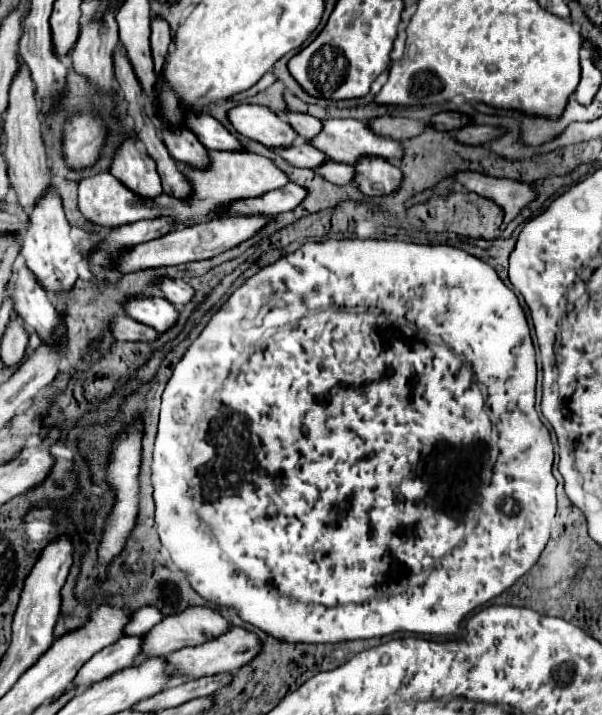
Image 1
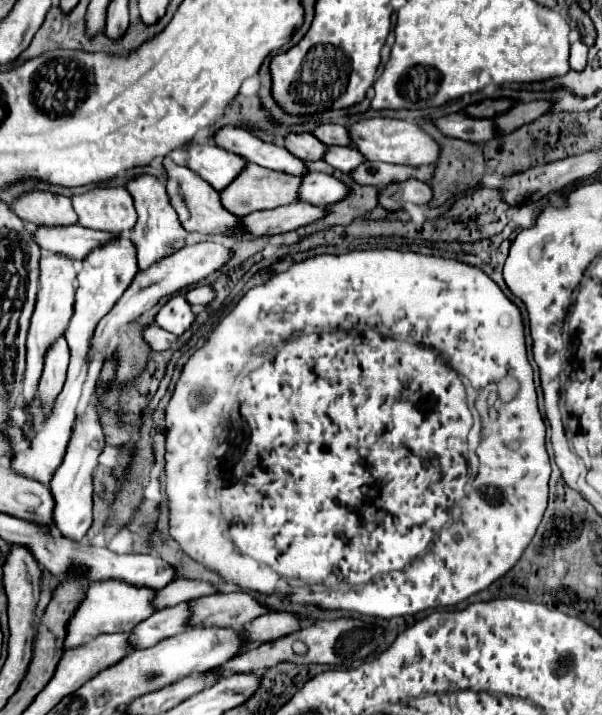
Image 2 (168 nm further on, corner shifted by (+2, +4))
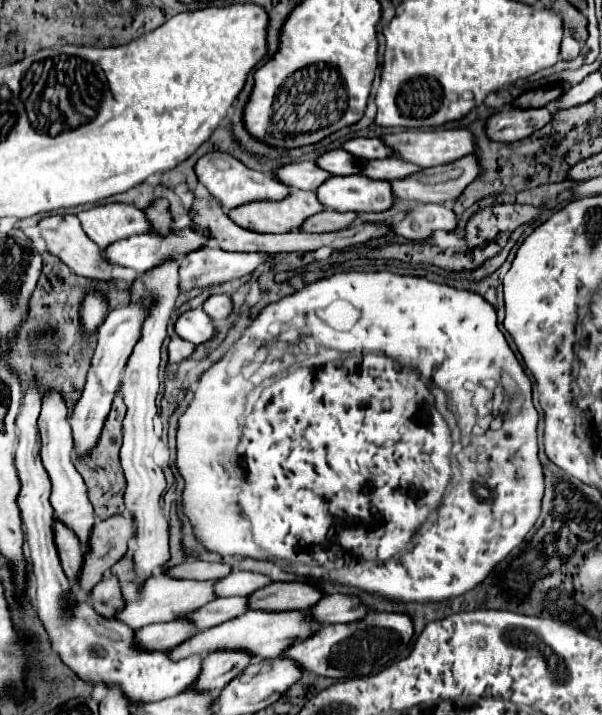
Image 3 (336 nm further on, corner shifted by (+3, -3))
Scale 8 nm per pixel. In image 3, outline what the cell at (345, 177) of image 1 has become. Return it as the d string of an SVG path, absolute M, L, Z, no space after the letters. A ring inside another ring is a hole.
M465 155L459 161L423 169L423 173L415 173L415 177L403 177L403 181L391 181L391 189L395 189L395 197L407 199L409 203L451 203L457 199L463 189L479 175L479 165L477 157Z

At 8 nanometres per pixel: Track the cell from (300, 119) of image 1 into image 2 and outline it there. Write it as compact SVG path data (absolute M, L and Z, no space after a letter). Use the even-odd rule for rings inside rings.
M326 124L326 126L318 126L314 130L314 134L322 142L328 142L328 146L352 146L352 138L350 138L350 132L346 126Z

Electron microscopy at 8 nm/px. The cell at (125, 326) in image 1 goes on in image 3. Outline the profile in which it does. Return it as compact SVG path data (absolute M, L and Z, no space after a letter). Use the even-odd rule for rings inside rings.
M171 337L167 351L169 351L169 363L181 363L185 357L189 357L195 351L195 345L185 339Z

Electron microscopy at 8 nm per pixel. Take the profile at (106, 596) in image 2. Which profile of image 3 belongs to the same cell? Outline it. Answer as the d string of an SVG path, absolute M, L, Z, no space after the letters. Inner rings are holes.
M153 573L147 581L143 581L143 585L139 585L139 581L131 581L121 585L121 593L125 599L123 609L115 611L115 619L131 625L131 629L141 629L143 625L151 625L151 623L159 623L159 621L171 621L171 617L179 617L181 613L189 613L195 611L199 607L203 607L205 603L215 599L213 593L213 583L215 581L189 581L189 579L171 579L165 577L163 573Z

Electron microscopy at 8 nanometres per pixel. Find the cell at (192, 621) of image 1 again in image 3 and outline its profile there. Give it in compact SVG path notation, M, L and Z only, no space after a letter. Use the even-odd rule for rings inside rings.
M271 583L247 597L249 609L275 611L307 611L323 595L307 583Z

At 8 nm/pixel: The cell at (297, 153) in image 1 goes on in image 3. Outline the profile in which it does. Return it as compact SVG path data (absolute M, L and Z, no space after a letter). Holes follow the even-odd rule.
M387 157L387 159L379 159L379 161L367 161L367 169L363 169L361 175L375 177L375 179L381 179L381 181L393 181L393 179L399 179L399 177L407 177L407 175L419 171L419 169L421 167L417 167L417 165L407 165L401 159Z

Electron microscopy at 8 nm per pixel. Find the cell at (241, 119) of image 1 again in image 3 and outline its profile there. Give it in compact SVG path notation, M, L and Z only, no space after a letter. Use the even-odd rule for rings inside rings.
M343 149L327 151L321 157L317 157L315 163L321 169L327 169L327 173L331 173L331 175L353 175L353 173L359 173L359 159L349 155Z

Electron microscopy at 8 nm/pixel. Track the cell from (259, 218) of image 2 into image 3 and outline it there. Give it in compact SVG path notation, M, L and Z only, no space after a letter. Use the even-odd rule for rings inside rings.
M325 209L323 213L317 213L315 217L307 217L307 221L303 221L303 229L299 231L307 231L307 233L339 231L349 227L355 219L357 219L357 213L337 213L337 211Z

